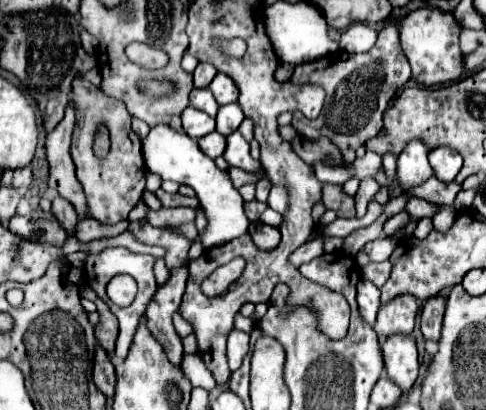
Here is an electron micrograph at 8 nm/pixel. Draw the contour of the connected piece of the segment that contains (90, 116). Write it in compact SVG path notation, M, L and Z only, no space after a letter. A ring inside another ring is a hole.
M76 77L72 83L72 97L76 109L76 125L72 133L70 157L76 165L76 177L84 187L90 215L100 223L114 225L116 221L128 219L128 213L136 207L144 193L144 161L142 161L142 143L136 133L130 129L130 115L124 103L104 95L96 85L84 77ZM104 123L110 129L112 147L108 157L98 159L92 153L92 135L94 129Z

